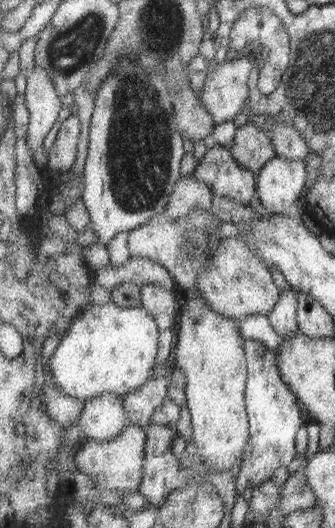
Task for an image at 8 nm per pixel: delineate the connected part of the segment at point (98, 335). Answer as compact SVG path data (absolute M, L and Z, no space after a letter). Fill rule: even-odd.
M117 303L93 304L85 307L79 317L73 319L69 329L60 338L55 352L49 357L47 371L53 374L53 380L59 388L65 390L65 394L86 401L103 394L127 395L140 390L151 379L155 361L157 361L157 349L159 349L159 324L155 316L142 308L119 307Z

